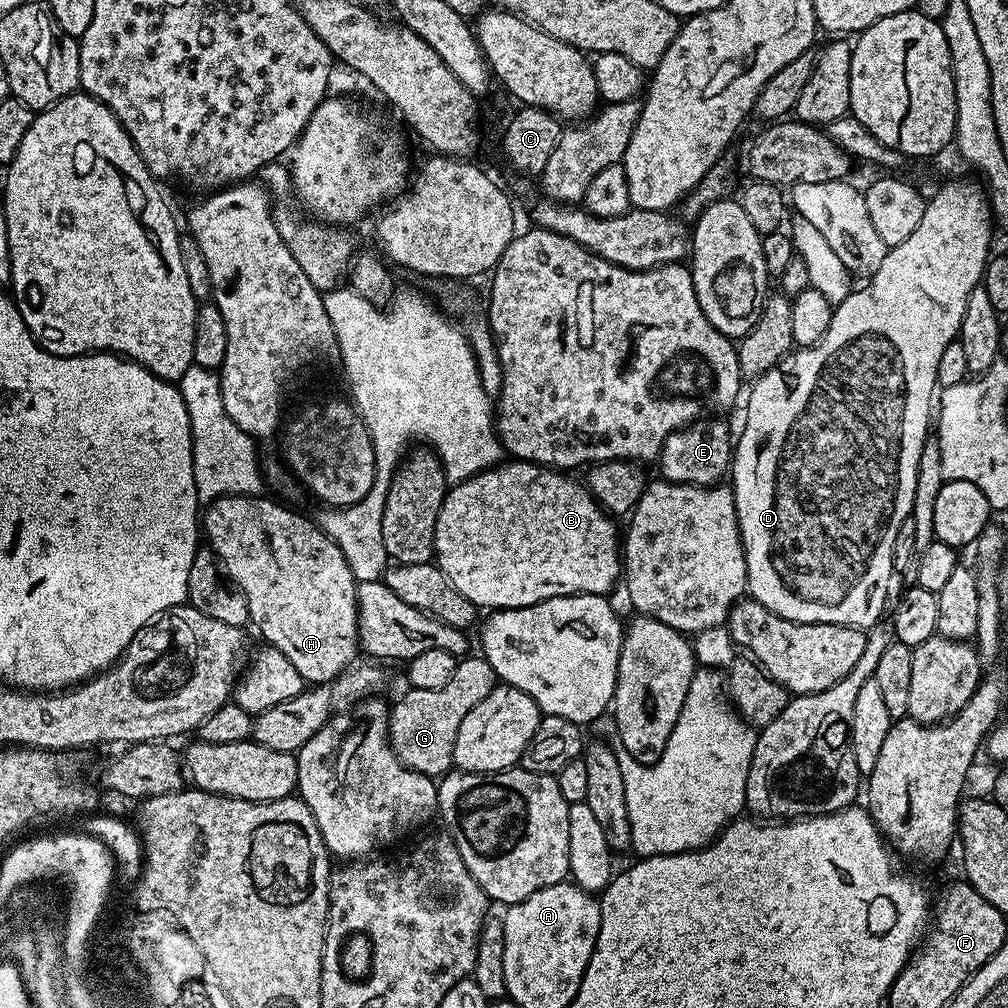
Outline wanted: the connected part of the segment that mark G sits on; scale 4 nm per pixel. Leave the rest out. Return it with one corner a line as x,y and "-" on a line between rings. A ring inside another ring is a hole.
480,654
457,659
450,682
446,682
446,686
438,686
438,690
409,687
408,693
396,705
391,705
388,714
388,741
392,743
400,763
433,778
443,777
453,767
454,738
458,738
462,718
466,718
466,714
470,714
470,710
474,710
474,706
478,706
478,702
497,687
496,672

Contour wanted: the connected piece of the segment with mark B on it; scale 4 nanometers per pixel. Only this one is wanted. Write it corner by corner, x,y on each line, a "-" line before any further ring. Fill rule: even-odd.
509,459
501,462
485,472
471,476
469,480
462,481
461,484
452,484
447,489
445,500
442,502
441,509
438,511
436,533
433,538
435,548
435,563
450,578
452,585
458,590
458,594
466,594
470,602
474,602
477,609
499,610
501,608
525,608
534,606
543,600
549,600
555,596
603,596
609,595
608,591
615,586
616,580
622,576
622,536
616,533
617,521
609,513
601,508
600,503
592,496
583,483
571,480
571,475
555,468
545,468
542,464
532,464
528,460

